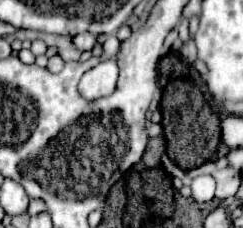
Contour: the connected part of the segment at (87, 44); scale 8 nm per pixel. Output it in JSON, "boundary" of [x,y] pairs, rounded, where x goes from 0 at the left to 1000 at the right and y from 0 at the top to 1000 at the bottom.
{"boundary":[[[333,145],[317,162],[300,162],[300,197],[325,215],[325,224],[374,224],[391,197],[407,197],[399,162],[374,154],[374,145]]]}

